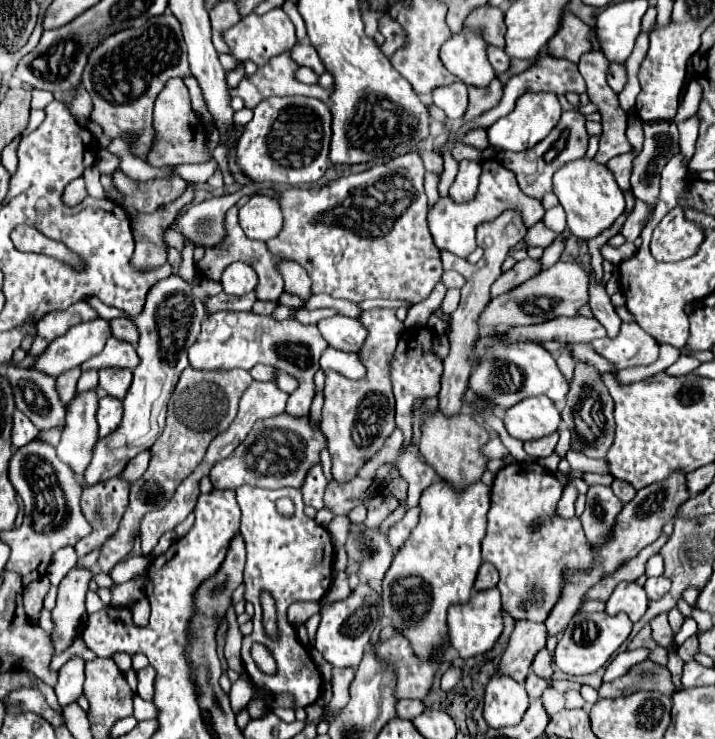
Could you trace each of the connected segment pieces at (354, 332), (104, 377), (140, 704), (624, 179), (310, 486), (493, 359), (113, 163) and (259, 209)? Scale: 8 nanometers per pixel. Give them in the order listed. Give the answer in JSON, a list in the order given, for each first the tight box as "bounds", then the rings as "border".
[{"bounds":[317,315,367,353],"border":[[[341,315],[327,317],[327,319],[321,319],[317,327],[323,339],[331,347],[341,349],[341,351],[353,351],[353,353],[359,351],[367,337],[365,327],[357,319],[351,319],[351,317],[341,317]]]},{"bounds":[99,369,133,399],"border":[[[99,369],[99,389],[117,399],[125,397],[131,379],[133,373],[129,369]]]},{"bounds":[133,695,157,719],"border":[[[135,695],[133,699],[133,716],[135,719],[153,719],[157,717],[157,711],[155,711],[155,705],[151,701],[145,701],[138,695]]]},{"bounds":[607,151,637,189],"border":[[[631,151],[631,153],[621,153],[621,157],[607,161],[607,167],[613,171],[615,181],[619,183],[621,189],[629,189],[629,177],[631,177],[635,157],[637,157],[637,151]]]},{"bounds":[303,463,327,509],"border":[[[321,463],[319,465],[313,465],[303,481],[303,499],[305,499],[305,505],[311,505],[315,509],[321,509],[323,507],[323,491],[325,491],[325,485],[327,485],[327,479],[325,479],[325,473],[323,473],[323,467]]]},{"bounds":[469,343,569,411],"border":[[[537,343],[497,345],[491,353],[487,353],[481,359],[481,363],[471,373],[471,379],[469,379],[469,393],[489,399],[501,411],[535,395],[547,395],[553,403],[561,403],[565,401],[567,391],[569,391],[567,379],[559,371],[553,355]]]},{"bounds":[95,152,119,173],"border":[[[98,152],[95,165],[99,167],[101,173],[113,173],[119,167],[119,157],[110,152]]]},{"bounds":[239,195,283,241],"border":[[[253,195],[239,209],[239,225],[249,239],[269,241],[283,229],[281,207],[273,197]]]}]

